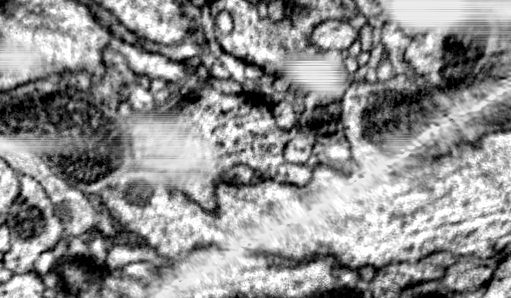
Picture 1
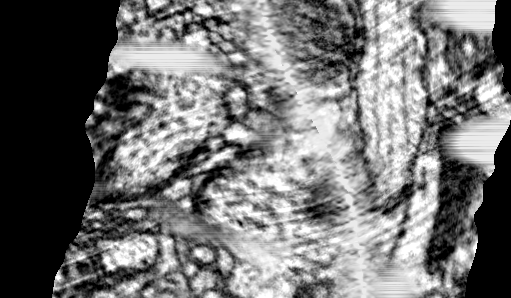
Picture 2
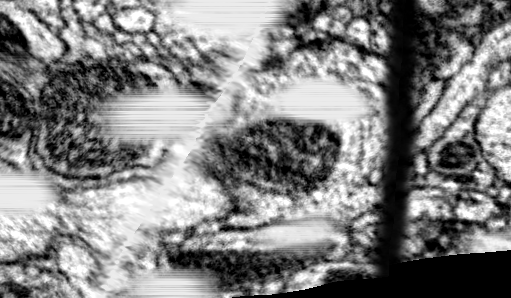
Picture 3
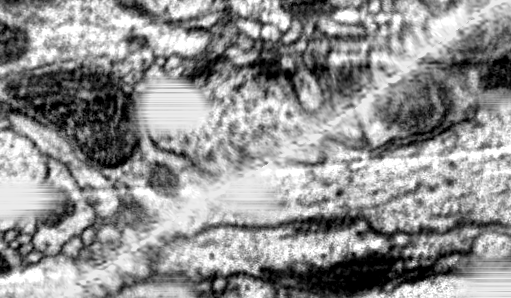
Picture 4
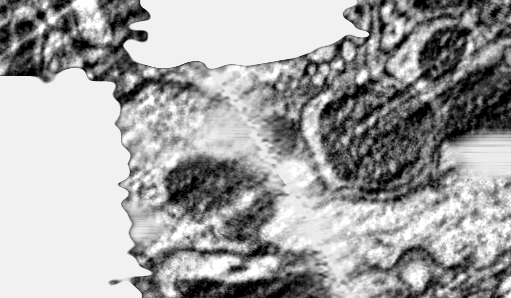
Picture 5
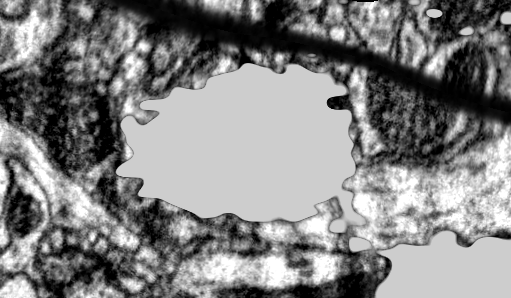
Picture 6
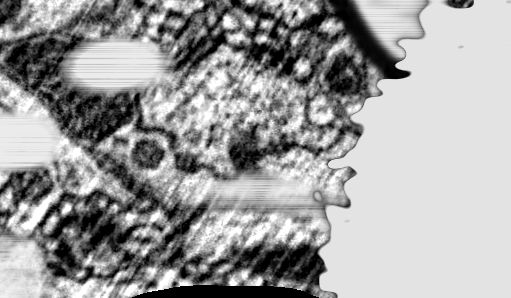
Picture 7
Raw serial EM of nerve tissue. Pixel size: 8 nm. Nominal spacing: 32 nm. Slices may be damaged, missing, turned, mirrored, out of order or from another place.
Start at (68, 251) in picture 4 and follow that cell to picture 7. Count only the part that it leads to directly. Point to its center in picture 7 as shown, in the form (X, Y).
(49, 225)

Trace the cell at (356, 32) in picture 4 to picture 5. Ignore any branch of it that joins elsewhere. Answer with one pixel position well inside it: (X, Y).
(260, 96)

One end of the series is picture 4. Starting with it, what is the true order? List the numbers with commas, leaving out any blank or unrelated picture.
4, 1, 7, 6, 2, 5, 3

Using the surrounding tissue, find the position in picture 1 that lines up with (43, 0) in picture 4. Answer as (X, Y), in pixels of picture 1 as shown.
(19, 3)

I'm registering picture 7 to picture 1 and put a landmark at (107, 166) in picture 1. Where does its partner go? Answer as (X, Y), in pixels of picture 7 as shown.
(115, 121)

